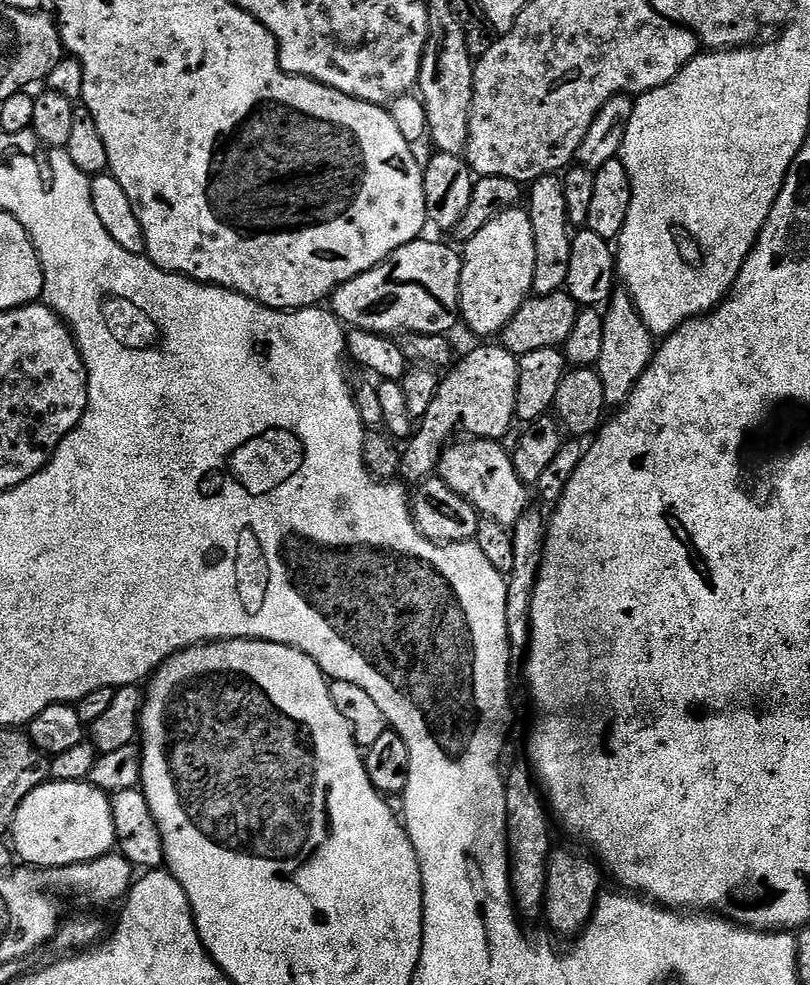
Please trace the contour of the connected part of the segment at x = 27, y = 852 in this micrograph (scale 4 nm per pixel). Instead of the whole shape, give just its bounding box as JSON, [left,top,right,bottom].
[10,782,116,868]

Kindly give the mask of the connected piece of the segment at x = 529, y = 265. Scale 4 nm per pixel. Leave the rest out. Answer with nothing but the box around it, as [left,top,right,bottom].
[459,206,534,338]

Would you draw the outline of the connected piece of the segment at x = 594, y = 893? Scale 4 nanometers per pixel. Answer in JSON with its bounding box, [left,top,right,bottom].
[542,847,602,937]

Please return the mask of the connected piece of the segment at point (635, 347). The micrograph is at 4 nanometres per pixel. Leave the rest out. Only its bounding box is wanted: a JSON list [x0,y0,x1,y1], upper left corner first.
[594,290,653,409]

